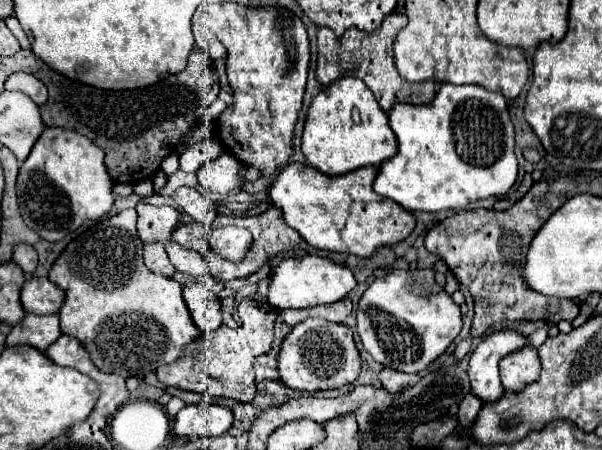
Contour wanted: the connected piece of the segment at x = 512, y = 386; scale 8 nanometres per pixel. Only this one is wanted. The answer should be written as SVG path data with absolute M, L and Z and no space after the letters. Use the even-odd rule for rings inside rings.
M519 348L511 354L507 354L501 362L501 382L505 392L521 392L527 384L535 382L539 378L539 358L537 350L533 348Z

